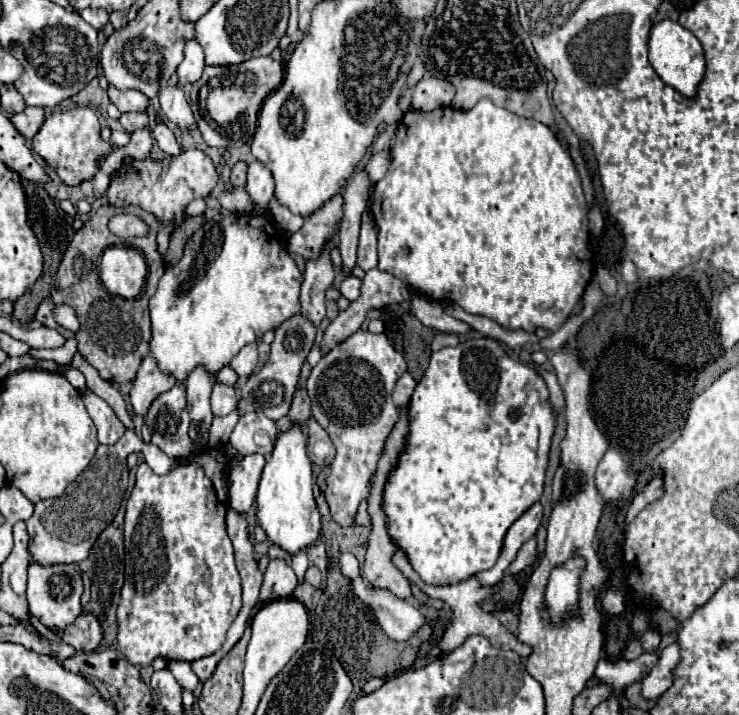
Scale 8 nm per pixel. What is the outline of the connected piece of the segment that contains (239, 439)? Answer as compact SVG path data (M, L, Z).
M248 412L244 416L240 416L232 436L230 436L230 444L234 444L234 448L238 448L238 452L246 454L270 454L276 442L276 422L262 416L260 412Z

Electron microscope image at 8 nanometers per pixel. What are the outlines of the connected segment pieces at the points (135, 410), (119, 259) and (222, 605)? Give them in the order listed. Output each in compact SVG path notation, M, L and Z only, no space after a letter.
M146 356L138 368L136 378L132 380L132 390L130 390L130 402L132 402L132 416L142 414L146 416L150 404L166 390L170 390L176 384L172 376L166 376L160 372L160 368Z
M110 246L102 254L100 280L110 294L136 298L146 282L146 260L136 248Z
M212 448L212 458L204 458L204 454L192 456L190 462L176 466L166 476L156 476L154 472L140 472L140 466L136 470L136 484L134 490L126 502L126 516L124 516L124 544L126 544L126 560L124 560L124 586L120 592L120 604L118 604L118 650L126 660L138 666L150 666L158 656L166 660L184 660L194 662L198 658L210 656L226 640L226 632L230 624L234 622L240 606L242 606L242 588L240 588L240 576L234 564L234 550L230 544L230 538L226 534L226 510L228 510L228 480L226 480L226 456L222 456L220 448Z

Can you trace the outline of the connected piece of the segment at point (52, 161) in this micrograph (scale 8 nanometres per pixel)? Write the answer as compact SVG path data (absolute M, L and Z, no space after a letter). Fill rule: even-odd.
M74 108L66 112L58 112L48 116L36 136L30 140L30 146L36 154L40 154L50 168L56 170L56 174L72 186L78 186L82 180L92 180L98 168L94 166L96 158L102 154L110 154L110 142L104 142L100 138L100 124L98 116L92 108Z

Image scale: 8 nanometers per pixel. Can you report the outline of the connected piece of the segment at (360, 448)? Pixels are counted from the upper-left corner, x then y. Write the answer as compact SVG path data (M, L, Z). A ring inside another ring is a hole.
M358 330L338 344L334 352L328 352L310 372L306 390L312 400L312 418L330 434L330 440L336 446L336 458L330 464L324 494L332 518L340 526L354 526L358 506L370 494L384 442L398 420L392 390L406 368L404 356L394 350L384 334Z

